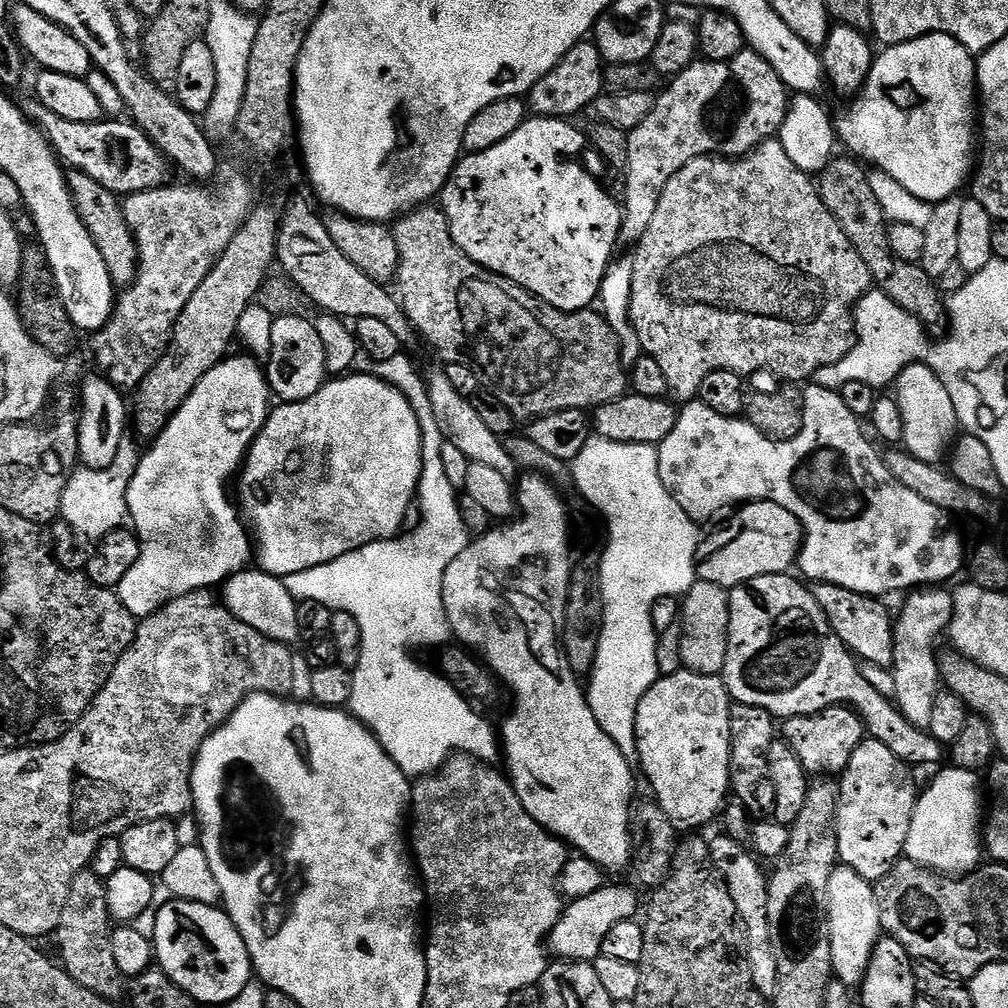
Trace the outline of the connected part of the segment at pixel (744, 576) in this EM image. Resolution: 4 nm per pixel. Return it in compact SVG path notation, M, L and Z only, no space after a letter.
M754 500L737 507L725 524L701 539L696 551L696 578L729 590L759 576L779 576L797 563L804 529L798 518L769 500Z

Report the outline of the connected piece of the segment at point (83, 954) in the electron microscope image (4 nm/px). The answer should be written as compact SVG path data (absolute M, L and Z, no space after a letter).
M85 870L70 882L70 894L66 906L62 906L62 918L54 933L56 948L60 951L59 963L68 971L70 978L86 990L94 990L106 1000L123 1001L126 996L126 978L118 970L114 949L110 947L114 924L108 915L108 889L105 881Z

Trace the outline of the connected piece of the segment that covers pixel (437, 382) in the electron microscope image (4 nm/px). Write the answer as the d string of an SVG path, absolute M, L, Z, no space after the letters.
M437 366L432 373L427 373L426 383L434 418L438 422L440 431L444 433L447 443L458 446L458 450L462 450L462 454L466 454L466 458L471 463L491 466L507 480L515 481L518 466L509 452L509 445L501 437L495 436L482 422L478 410L474 410L471 399L458 394L458 390L454 390L454 386L450 386L450 378L446 378L443 367Z

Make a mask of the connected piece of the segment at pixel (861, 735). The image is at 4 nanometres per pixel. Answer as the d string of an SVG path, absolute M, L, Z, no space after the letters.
M847 706L827 708L813 716L785 719L782 736L798 754L798 762L802 762L804 769L809 774L819 774L824 778L843 773L844 767L850 762L850 754L854 754L854 750L858 750L858 746L866 739L864 723L861 722L859 714Z

